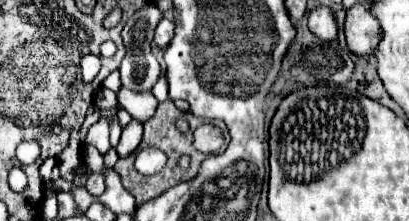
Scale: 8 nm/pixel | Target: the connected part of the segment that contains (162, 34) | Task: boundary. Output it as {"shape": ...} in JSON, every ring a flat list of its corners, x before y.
{"shape":[[167,18,161,20,159,26,155,28,155,44,161,48,167,48,169,42,173,40,173,36,175,36,175,22,171,22]]}

